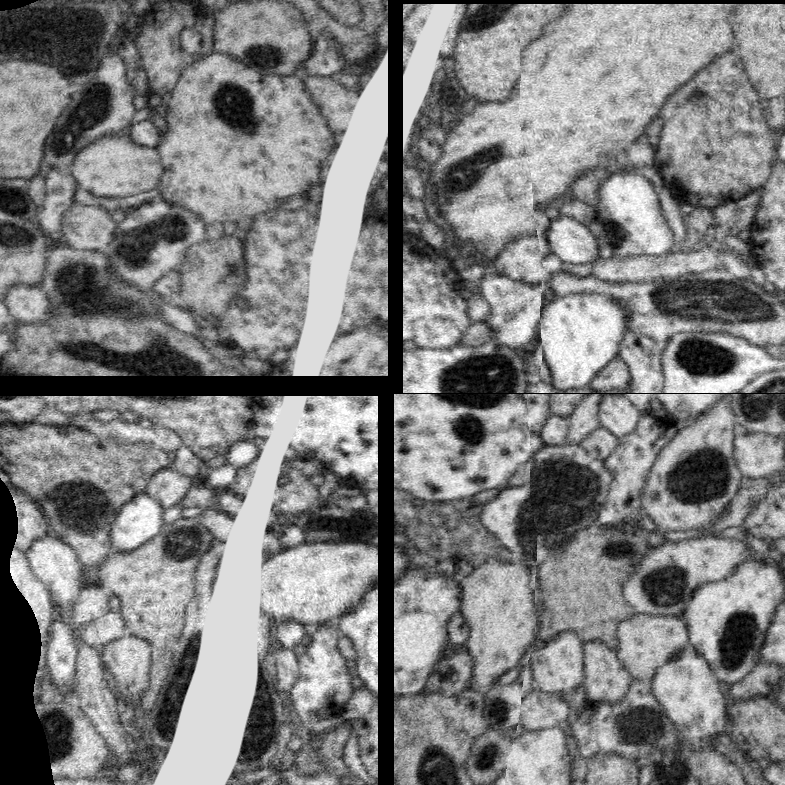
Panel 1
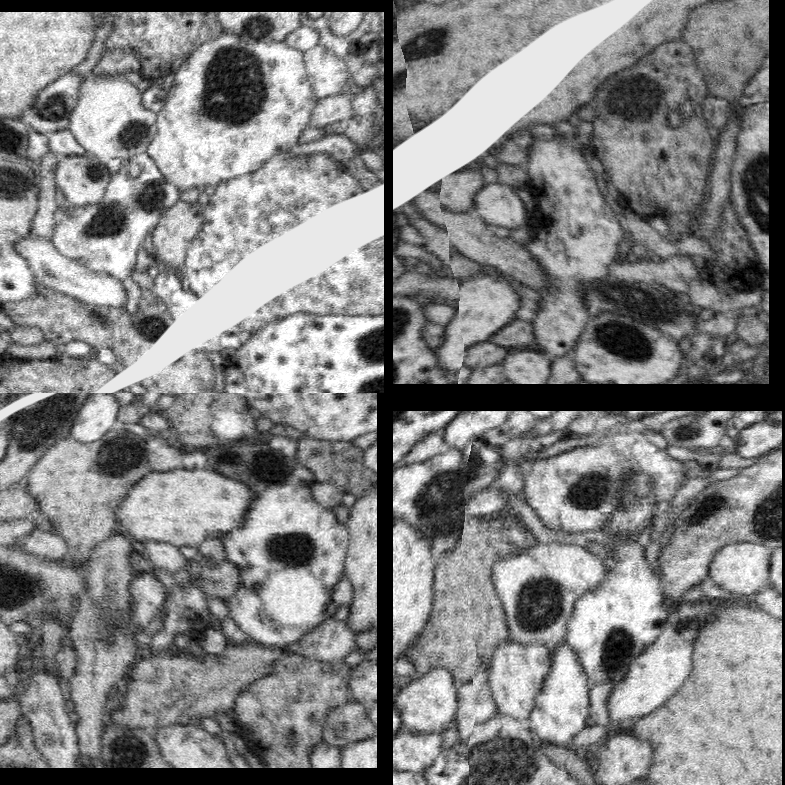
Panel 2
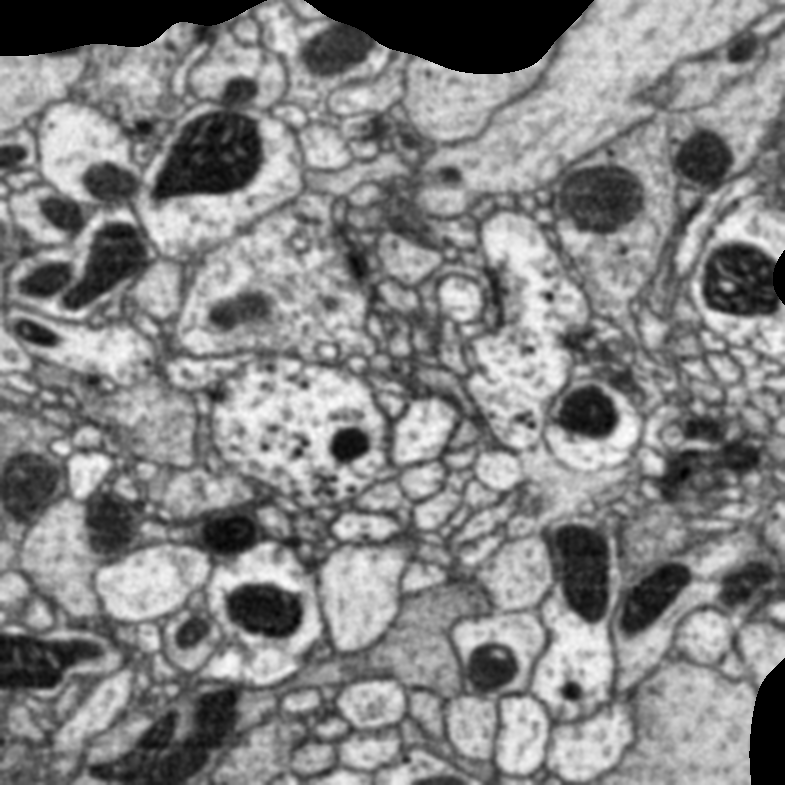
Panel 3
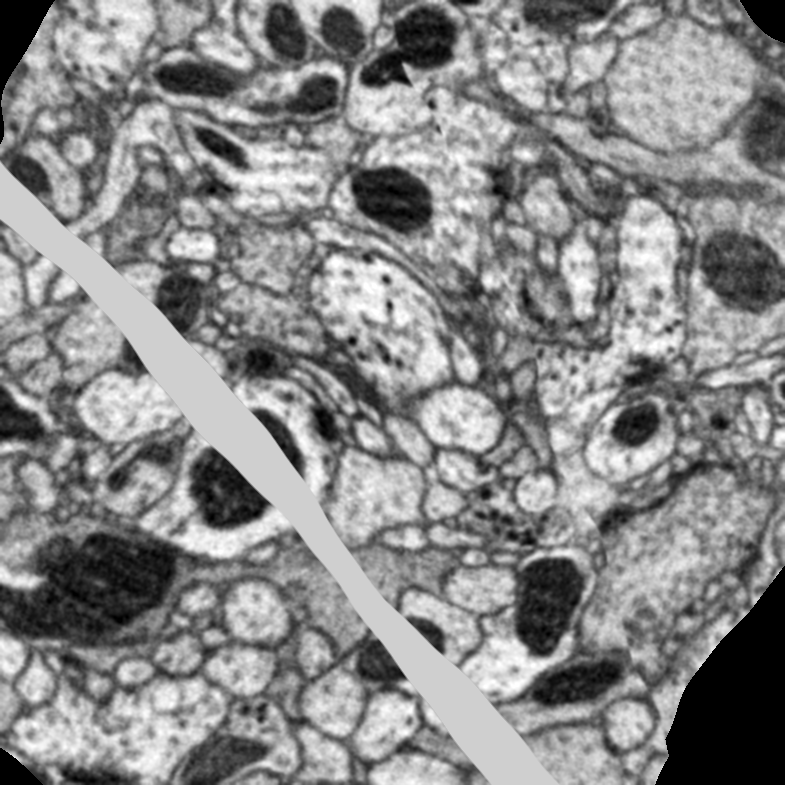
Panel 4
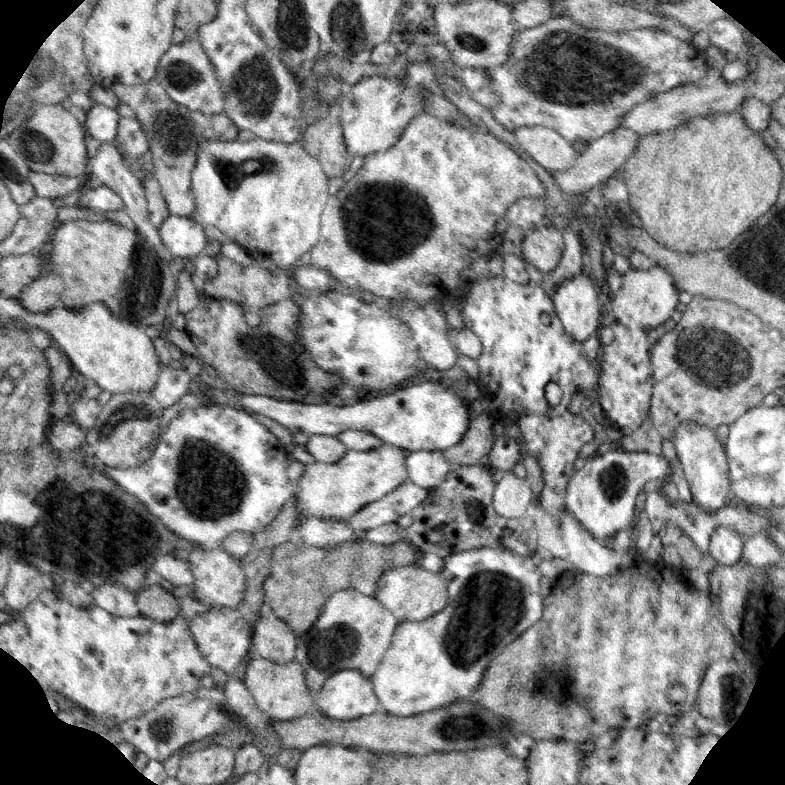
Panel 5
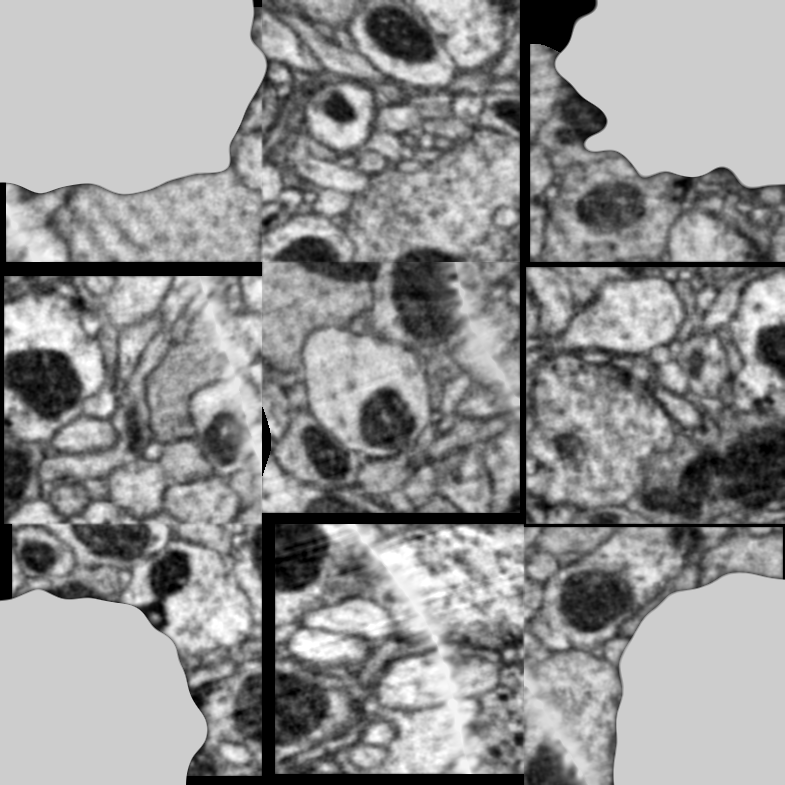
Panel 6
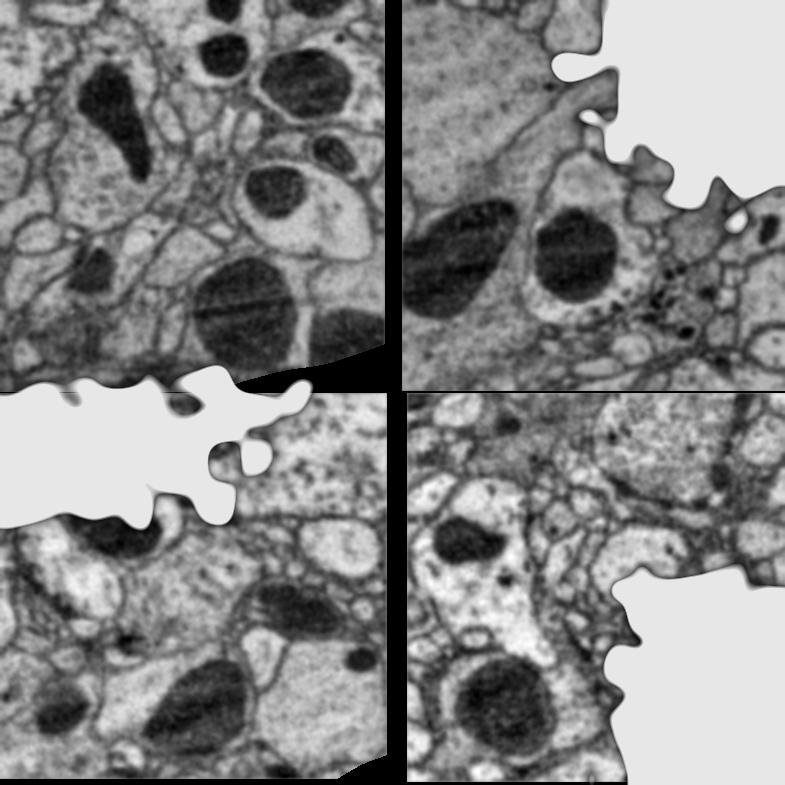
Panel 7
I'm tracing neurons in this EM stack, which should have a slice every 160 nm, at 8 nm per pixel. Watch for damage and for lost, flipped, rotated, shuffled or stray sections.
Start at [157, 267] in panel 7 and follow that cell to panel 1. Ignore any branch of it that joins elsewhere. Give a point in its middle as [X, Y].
[272, 37]

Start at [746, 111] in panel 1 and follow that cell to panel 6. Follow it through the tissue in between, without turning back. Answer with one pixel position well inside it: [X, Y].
[617, 209]

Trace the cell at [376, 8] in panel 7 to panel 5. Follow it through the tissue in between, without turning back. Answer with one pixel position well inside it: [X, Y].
[102, 122]

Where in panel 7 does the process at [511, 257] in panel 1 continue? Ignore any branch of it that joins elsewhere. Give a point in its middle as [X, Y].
[9, 168]

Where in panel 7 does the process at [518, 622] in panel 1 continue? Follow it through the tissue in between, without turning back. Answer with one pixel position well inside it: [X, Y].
[768, 297]

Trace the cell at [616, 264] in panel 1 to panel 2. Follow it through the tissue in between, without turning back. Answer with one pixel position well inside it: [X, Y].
[675, 274]

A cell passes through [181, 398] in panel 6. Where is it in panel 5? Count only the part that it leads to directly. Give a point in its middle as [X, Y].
[303, 579]

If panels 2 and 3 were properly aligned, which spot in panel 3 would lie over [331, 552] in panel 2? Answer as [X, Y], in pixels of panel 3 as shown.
[302, 607]

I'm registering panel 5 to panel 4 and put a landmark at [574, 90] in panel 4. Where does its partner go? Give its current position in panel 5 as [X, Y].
[604, 163]

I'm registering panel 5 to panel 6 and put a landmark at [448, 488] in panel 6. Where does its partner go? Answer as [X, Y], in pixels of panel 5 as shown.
[353, 119]

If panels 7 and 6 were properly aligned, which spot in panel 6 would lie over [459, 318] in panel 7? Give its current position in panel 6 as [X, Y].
[423, 243]

